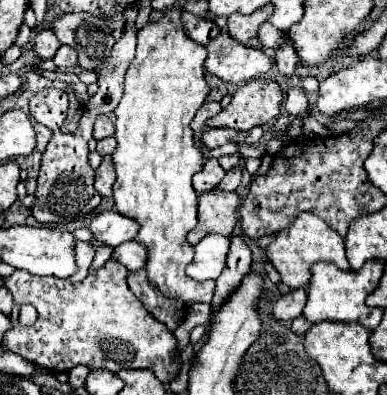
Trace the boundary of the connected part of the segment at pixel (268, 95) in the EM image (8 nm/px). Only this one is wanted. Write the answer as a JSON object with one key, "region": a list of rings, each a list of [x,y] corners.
{"region":[[[253,79],[233,93],[231,103],[215,117],[207,121],[207,127],[231,127],[237,131],[249,131],[257,125],[265,125],[279,115],[283,93],[271,79]]]}

